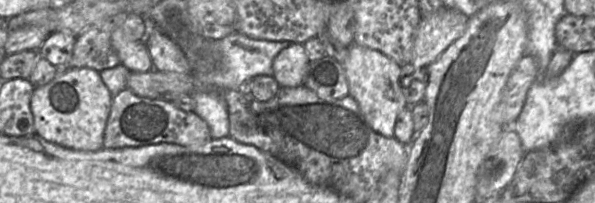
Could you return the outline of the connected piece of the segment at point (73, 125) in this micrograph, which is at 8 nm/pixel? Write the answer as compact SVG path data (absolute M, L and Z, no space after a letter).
M86 67L67 68L57 73L48 84L34 88L31 110L35 134L64 148L98 151L103 148L112 99L99 72Z

